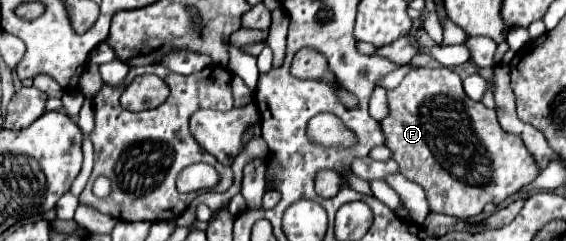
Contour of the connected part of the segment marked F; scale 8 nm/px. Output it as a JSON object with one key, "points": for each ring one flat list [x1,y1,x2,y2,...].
{"points":[[413,66,397,88,387,90,387,102,389,114,381,120,385,146,391,150,391,158,399,164,401,174,425,190,429,212,433,214,449,214,463,220,479,216,487,202,501,204,507,196,539,176,537,164,523,140,499,126,495,110,471,100,463,92,461,78,449,68,433,70]]}

